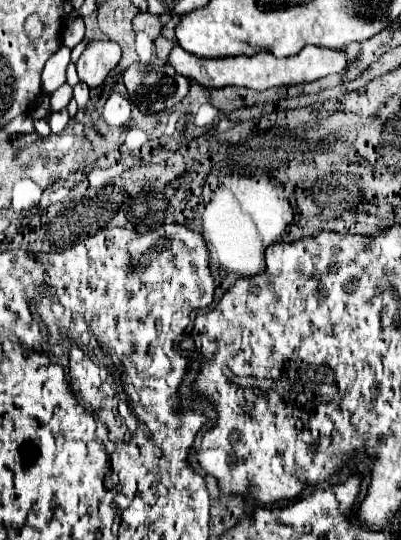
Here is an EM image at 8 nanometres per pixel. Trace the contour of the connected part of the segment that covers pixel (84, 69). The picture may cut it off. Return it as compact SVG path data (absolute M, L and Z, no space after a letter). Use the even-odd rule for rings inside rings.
M91 41L79 57L79 61L75 63L79 79L91 89L101 87L107 75L117 67L119 59L121 49L113 41Z

